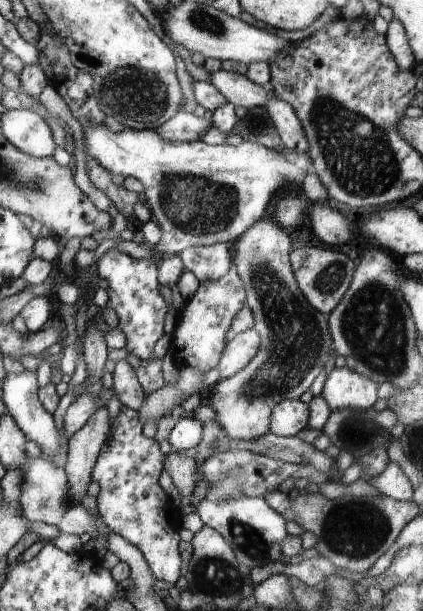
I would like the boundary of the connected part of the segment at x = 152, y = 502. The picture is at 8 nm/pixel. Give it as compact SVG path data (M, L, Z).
M126 407L114 423L113 435L109 438L111 447L101 453L92 469L91 477L100 486L96 509L112 533L124 537L144 555L156 580L176 581L182 569L182 557L178 551L180 509L172 507L168 495L158 485L168 455L162 451L158 439L150 439L150 435L144 435L143 431L146 431L146 423L142 423L138 411Z

